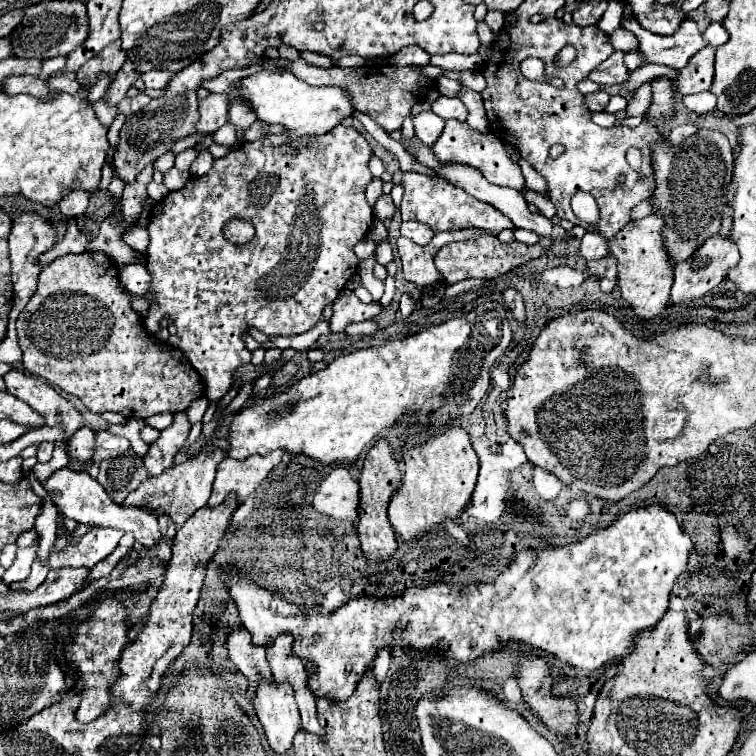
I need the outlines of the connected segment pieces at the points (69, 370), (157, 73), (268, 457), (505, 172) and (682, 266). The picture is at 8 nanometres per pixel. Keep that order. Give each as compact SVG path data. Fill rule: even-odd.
M104 252L66 254L44 266L38 290L16 322L24 368L64 392L78 396L96 414L118 412L124 418L144 420L158 412L184 412L204 394L204 378L200 378L180 350L168 342L156 342L156 336L146 330L142 316L132 308L130 294L122 292L118 284L116 264ZM60 294L64 294L62 302L58 302Z
M152 70L152 72L146 72L142 76L142 80L144 80L146 88L166 88L168 82L172 80L172 76L174 74L168 70Z
M274 450L264 456L252 454L244 460L234 460L226 456L216 468L214 490L208 506L222 504L230 492L238 494L238 502L244 502L250 492L254 492L256 486L268 476L268 472L282 460L282 454L282 450Z
M448 120L444 126L444 134L438 138L438 142L432 146L432 150L434 150L436 158L440 158L440 162L460 162L460 164L468 164L468 166L480 170L482 176L490 184L510 186L516 190L524 188L524 176L520 172L520 166L510 160L502 140L496 138L494 134L482 134L482 132L470 128L466 122Z
M718 232L716 236L712 236L708 240L720 240L720 242L704 242L696 250L696 254L692 254L692 258L688 258L688 262L678 262L678 266L674 266L674 286L672 286L672 296L670 296L672 304L682 304L682 302L690 302L694 298L702 298L714 286L718 286L728 276L728 270L732 266L736 266L736 262L740 260L740 252L736 250L736 244L732 242L730 236L722 236Z

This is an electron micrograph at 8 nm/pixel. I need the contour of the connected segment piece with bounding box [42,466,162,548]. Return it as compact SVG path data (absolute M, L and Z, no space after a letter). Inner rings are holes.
M68 466L60 468L50 476L50 480L44 480L42 486L48 490L48 496L56 504L58 512L62 512L66 518L76 520L78 524L110 526L110 528L120 528L124 532L132 532L136 536L136 540L146 548L152 548L162 540L158 518L152 510L140 510L138 506L116 504L106 494L106 490L94 478L90 478L90 474L84 470L72 470Z

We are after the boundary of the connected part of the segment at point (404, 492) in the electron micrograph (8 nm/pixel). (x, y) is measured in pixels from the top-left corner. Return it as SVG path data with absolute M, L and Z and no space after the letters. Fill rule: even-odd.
M452 426L438 438L422 444L404 444L402 448L402 484L388 504L388 518L394 530L412 540L422 532L438 528L444 518L458 518L470 500L478 478L478 456L462 426ZM472 452L472 454L470 454Z

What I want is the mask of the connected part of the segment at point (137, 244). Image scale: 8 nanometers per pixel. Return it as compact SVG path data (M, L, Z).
M134 226L132 230L128 230L128 232L122 234L122 240L130 248L134 248L138 252L144 252L148 248L148 230L144 226Z

